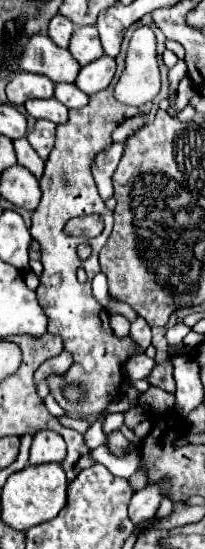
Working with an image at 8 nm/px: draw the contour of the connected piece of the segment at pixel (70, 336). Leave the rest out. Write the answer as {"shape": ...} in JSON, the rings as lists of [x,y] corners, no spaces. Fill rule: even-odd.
{"shape":[[[144,16],[128,29],[124,40],[122,40],[122,52],[116,56],[118,70],[116,70],[116,76],[110,82],[110,86],[106,90],[100,90],[100,92],[92,94],[88,106],[84,106],[80,110],[70,110],[70,118],[68,118],[66,124],[57,125],[54,148],[52,148],[48,160],[46,160],[46,168],[44,168],[42,178],[40,178],[42,200],[40,200],[40,206],[32,212],[30,234],[40,244],[40,262],[44,266],[36,296],[38,296],[40,306],[48,314],[48,320],[50,320],[48,332],[60,334],[64,338],[64,348],[74,356],[74,364],[70,366],[70,370],[64,376],[50,376],[48,378],[50,392],[56,398],[56,402],[66,410],[66,414],[80,414],[80,416],[102,414],[106,410],[106,406],[114,400],[114,396],[118,396],[118,388],[120,388],[120,384],[124,380],[122,378],[122,368],[124,368],[126,360],[134,354],[134,342],[130,338],[116,338],[112,334],[112,328],[108,324],[108,312],[92,298],[92,278],[100,272],[98,252],[106,244],[106,240],[108,240],[108,236],[112,232],[112,210],[106,208],[106,204],[100,200],[100,194],[96,192],[96,184],[92,180],[90,164],[96,158],[96,152],[100,152],[100,148],[106,148],[108,144],[112,144],[110,134],[118,124],[122,124],[130,116],[136,116],[138,112],[148,112],[148,110],[142,110],[142,108],[124,106],[114,98],[114,84],[118,82],[120,72],[124,70],[128,40],[130,40],[130,36],[132,36],[138,25],[150,26],[157,37],[157,60],[161,74],[161,90],[160,94],[156,96],[156,102],[166,98],[169,68],[163,63],[162,54],[167,39],[152,22],[152,18]],[[86,214],[100,214],[102,216],[104,230],[102,230],[100,236],[86,238],[86,236],[68,236],[68,234],[64,234],[64,224],[70,218],[86,216]],[[80,242],[88,242],[92,246],[92,256],[88,260],[84,260],[84,262],[76,256],[76,246]],[[78,268],[86,270],[88,282],[80,284],[76,280],[76,270]],[[64,380],[68,380],[68,384],[78,384],[78,382],[80,384],[90,384],[90,398],[84,398],[84,400],[80,400],[76,404],[70,404],[70,400],[64,400],[64,394],[62,394],[62,388],[66,386]]]}

